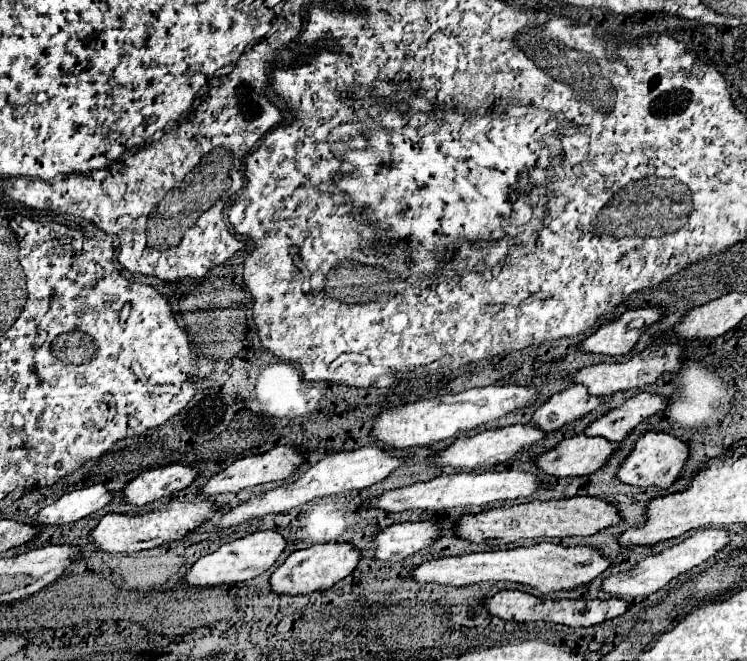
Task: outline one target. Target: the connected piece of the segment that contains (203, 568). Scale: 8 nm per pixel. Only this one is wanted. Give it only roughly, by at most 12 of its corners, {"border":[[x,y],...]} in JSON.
{"border":[[257,531],[201,557],[183,579],[193,585],[249,581],[287,547]]}

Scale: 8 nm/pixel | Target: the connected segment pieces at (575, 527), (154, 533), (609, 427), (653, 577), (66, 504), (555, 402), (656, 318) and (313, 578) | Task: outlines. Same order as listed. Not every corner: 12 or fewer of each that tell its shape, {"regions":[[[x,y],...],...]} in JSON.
{"regions":[[[599,497],[531,501],[465,515],[473,543],[591,537],[621,523]],[[169,501],[143,515],[107,513],[91,541],[137,553],[185,539],[215,501]],[[639,393],[591,423],[587,435],[623,441],[669,403],[667,395]],[[701,529],[675,547],[603,581],[631,601],[663,589],[729,545],[729,531]],[[105,485],[71,491],[47,505],[41,525],[65,525],[111,503]],[[585,385],[553,395],[533,415],[551,433],[583,419],[605,399]],[[661,309],[625,311],[583,339],[581,349],[627,355]],[[349,543],[293,551],[271,575],[285,595],[329,589],[357,569]]]}

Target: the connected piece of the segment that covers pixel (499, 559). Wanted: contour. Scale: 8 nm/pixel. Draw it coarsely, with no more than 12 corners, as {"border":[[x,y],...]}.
{"border":[[537,543],[445,557],[417,583],[513,581],[541,593],[589,585],[611,561],[595,547]]}

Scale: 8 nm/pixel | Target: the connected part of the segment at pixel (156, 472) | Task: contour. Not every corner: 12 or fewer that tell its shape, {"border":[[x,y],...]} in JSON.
{"border":[[173,463],[141,473],[125,487],[143,507],[189,487],[195,467]]}

